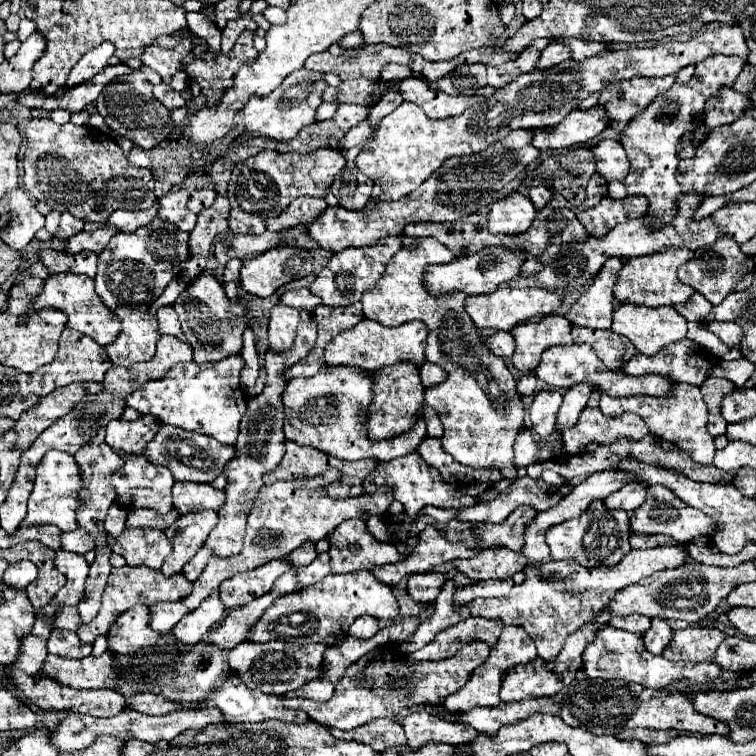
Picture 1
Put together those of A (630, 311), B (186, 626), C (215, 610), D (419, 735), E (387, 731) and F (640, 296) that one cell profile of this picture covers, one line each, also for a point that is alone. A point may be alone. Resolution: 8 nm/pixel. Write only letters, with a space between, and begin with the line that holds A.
A
B C
D
E
F

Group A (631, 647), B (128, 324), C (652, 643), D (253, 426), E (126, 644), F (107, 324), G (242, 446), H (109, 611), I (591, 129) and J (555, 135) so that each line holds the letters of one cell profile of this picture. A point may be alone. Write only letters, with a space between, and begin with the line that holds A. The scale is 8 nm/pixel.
A
B
C
D G
E
F
H
I J

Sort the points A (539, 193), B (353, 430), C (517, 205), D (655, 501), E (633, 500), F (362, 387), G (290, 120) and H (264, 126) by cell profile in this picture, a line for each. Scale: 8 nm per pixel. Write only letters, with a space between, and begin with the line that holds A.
A
B F
C
D
E
G H

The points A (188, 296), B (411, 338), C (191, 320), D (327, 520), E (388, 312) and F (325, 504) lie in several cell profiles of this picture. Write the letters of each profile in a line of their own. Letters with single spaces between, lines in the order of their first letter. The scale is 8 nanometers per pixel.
A C
B
D F
E

